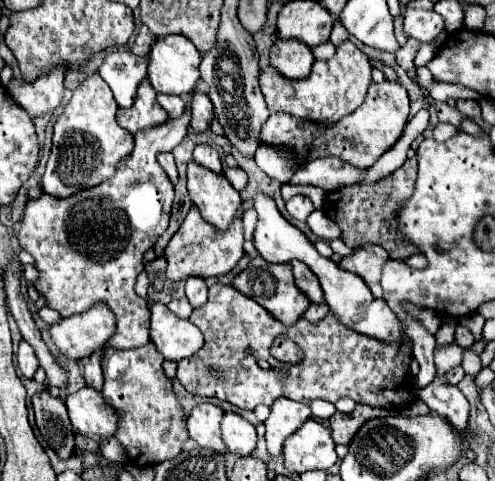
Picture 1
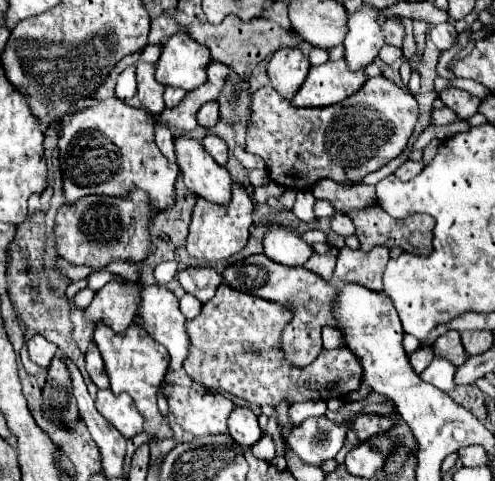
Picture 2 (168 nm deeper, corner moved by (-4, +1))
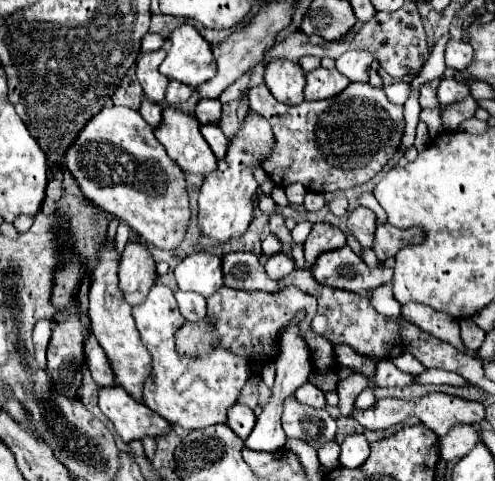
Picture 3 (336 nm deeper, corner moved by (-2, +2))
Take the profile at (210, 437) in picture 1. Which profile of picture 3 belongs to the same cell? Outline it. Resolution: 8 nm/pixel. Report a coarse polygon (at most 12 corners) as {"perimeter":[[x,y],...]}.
{"perimeter":[[173,291],[133,309],[153,373],[145,405],[187,431],[225,423],[251,377],[223,349],[181,359]]}

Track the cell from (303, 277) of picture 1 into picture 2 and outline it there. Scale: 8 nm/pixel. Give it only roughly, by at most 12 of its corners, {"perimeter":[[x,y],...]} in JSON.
{"perimeter":[[329,244],[327,254],[313,254],[305,268],[331,280],[337,246]]}

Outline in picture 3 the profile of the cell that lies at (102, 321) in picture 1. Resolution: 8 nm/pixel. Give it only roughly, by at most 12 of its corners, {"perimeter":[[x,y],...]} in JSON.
{"perimeter":[[129,241],[119,263],[123,301],[137,307],[155,281],[155,261]]}

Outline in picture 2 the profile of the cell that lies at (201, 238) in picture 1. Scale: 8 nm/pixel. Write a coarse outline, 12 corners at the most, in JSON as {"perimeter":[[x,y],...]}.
{"perimeter":[[241,182],[227,206],[197,198],[187,252],[201,262],[237,254],[253,202]]}

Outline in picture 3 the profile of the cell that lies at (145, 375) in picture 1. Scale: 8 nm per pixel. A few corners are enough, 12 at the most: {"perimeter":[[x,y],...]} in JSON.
{"perimeter":[[113,245],[99,253],[89,289],[91,333],[117,385],[143,401],[153,357],[131,307],[119,303]]}

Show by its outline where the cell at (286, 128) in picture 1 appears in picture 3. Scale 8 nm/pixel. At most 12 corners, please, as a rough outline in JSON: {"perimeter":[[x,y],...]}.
{"perimeter":[[383,87],[279,103],[249,89],[271,123],[261,167],[281,189],[357,187],[405,131]]}

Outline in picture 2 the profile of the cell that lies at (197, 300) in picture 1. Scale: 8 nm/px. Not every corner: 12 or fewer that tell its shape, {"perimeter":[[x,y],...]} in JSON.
{"perimeter":[[209,264],[183,268],[179,284],[203,304],[223,276]]}

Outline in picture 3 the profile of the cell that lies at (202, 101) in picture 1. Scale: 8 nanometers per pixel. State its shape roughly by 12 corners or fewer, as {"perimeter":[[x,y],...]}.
{"perimeter":[[203,99],[195,117],[201,125],[219,123],[221,101]]}

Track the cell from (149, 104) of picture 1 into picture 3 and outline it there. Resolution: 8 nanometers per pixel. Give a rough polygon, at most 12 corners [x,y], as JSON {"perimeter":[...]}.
{"perimeter":[[165,49],[137,57],[137,79],[153,103],[169,79],[159,73]]}

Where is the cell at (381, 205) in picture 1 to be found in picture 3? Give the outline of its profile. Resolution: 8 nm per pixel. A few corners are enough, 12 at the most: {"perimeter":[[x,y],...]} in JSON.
{"perimeter":[[377,221],[373,251],[383,263],[409,245],[423,243],[423,229],[397,229]]}

